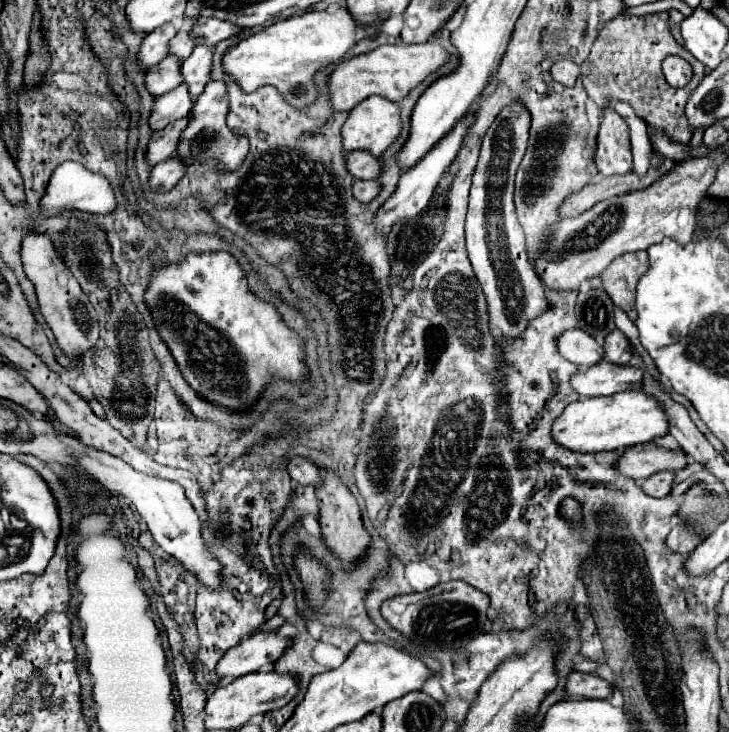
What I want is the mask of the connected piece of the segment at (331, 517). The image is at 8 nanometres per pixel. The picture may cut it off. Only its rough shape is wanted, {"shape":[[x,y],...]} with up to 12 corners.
{"shape":[[331,468],[315,488],[321,534],[349,566],[371,536],[357,500]]}

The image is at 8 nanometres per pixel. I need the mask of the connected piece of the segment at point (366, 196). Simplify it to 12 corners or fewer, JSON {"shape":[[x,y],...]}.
{"shape":[[355,180],[351,194],[367,204],[379,194],[377,180]]}

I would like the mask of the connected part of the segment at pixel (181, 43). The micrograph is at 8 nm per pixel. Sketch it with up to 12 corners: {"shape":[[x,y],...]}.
{"shape":[[185,18],[181,30],[169,44],[169,56],[183,62],[193,42],[189,30],[193,18]]}

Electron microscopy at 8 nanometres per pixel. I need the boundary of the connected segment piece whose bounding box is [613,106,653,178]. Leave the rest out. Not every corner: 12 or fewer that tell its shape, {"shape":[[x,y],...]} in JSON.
{"shape":[[613,106],[631,128],[633,170],[645,176],[653,148],[631,106]]}

